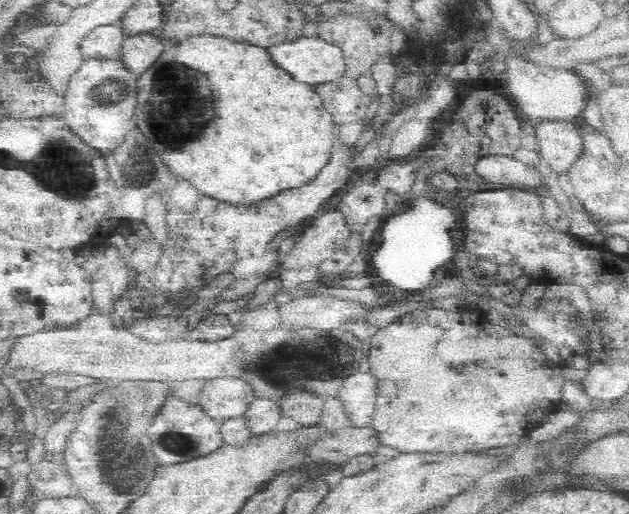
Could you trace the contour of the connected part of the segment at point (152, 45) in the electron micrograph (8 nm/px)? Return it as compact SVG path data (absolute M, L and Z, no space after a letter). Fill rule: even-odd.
M157 34L126 38L122 44L119 61L137 78L148 71L167 50L162 41L157 39Z

